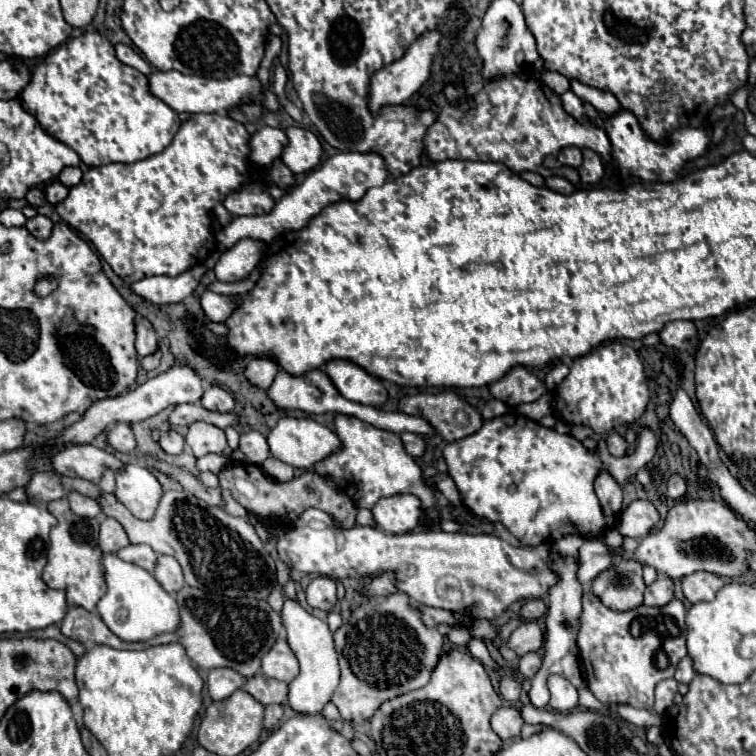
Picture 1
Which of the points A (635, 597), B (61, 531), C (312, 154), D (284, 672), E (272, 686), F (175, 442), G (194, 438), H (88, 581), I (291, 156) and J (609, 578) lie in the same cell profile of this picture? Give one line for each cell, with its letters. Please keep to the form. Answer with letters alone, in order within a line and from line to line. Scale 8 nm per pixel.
A J
B H
C I
D
E
F
G

